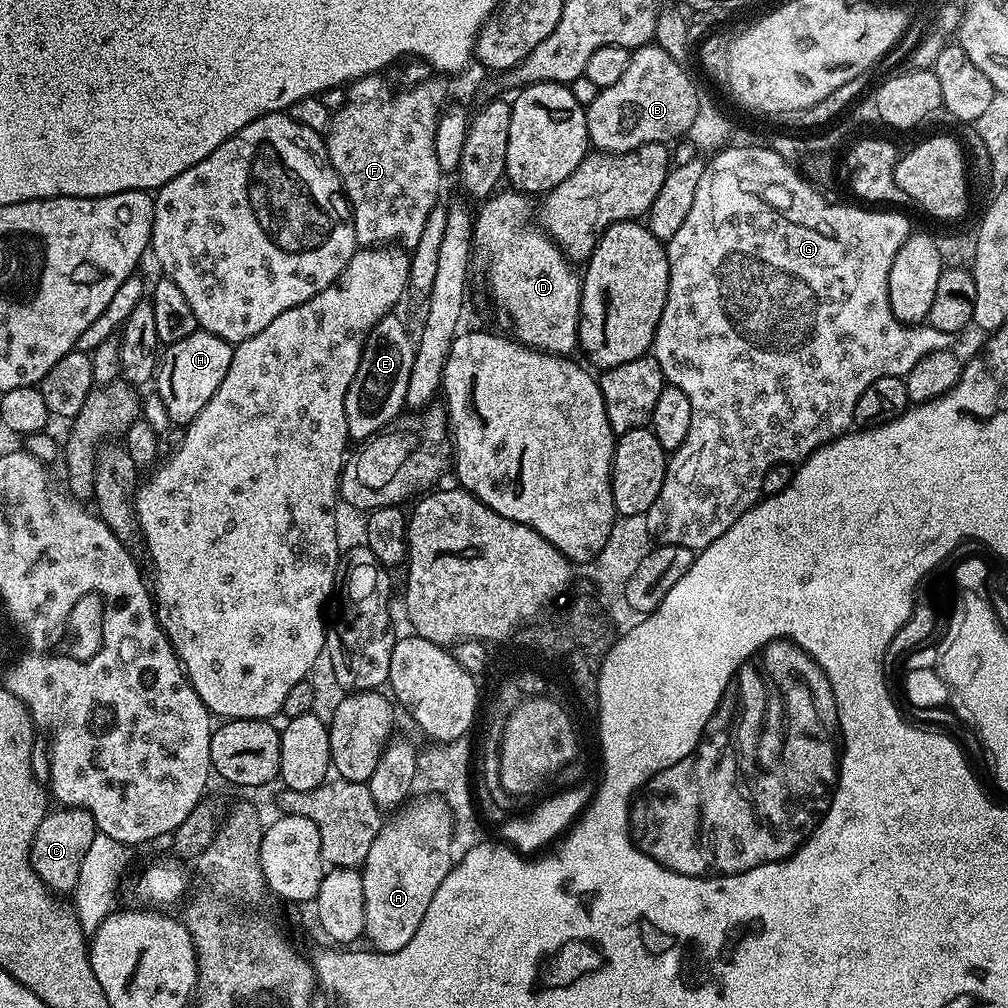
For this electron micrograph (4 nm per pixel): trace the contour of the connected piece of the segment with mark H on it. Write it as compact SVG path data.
M197 330L190 334L190 338L182 338L182 342L174 342L163 349L154 377L154 387L166 405L166 414L170 414L173 425L191 424L202 406L214 398L214 390L222 386L222 378L226 378L226 370L230 370L232 350L233 345L203 330Z

